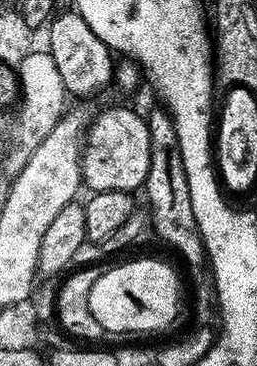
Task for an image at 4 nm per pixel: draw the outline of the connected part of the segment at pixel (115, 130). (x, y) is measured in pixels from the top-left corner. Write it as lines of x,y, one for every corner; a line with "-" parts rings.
105,109
90,120
81,154
81,180
93,193
140,190
150,163
149,122
142,114
140,117
133,109

